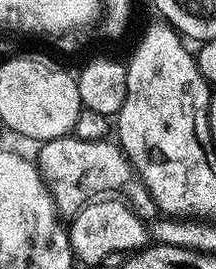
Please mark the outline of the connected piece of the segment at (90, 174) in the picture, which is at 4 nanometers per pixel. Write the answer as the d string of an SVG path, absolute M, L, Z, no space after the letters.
M74 134L56 140L42 141L43 148L37 155L40 172L43 173L55 197L55 203L63 214L74 214L104 194L115 194L133 178L133 165L126 152L114 139L85 142Z

